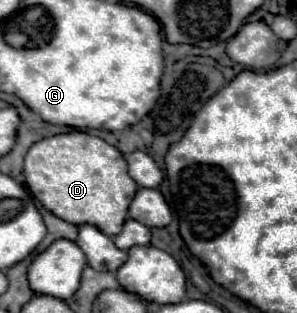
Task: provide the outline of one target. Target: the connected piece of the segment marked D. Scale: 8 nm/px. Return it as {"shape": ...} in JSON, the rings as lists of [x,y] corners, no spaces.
{"shape":[[[74,130],[36,142],[26,154],[24,168],[26,164],[26,186],[34,198],[52,214],[76,226],[98,226],[106,236],[120,234],[128,206],[138,190],[136,182],[128,176],[128,166],[120,150],[102,138]]]}

